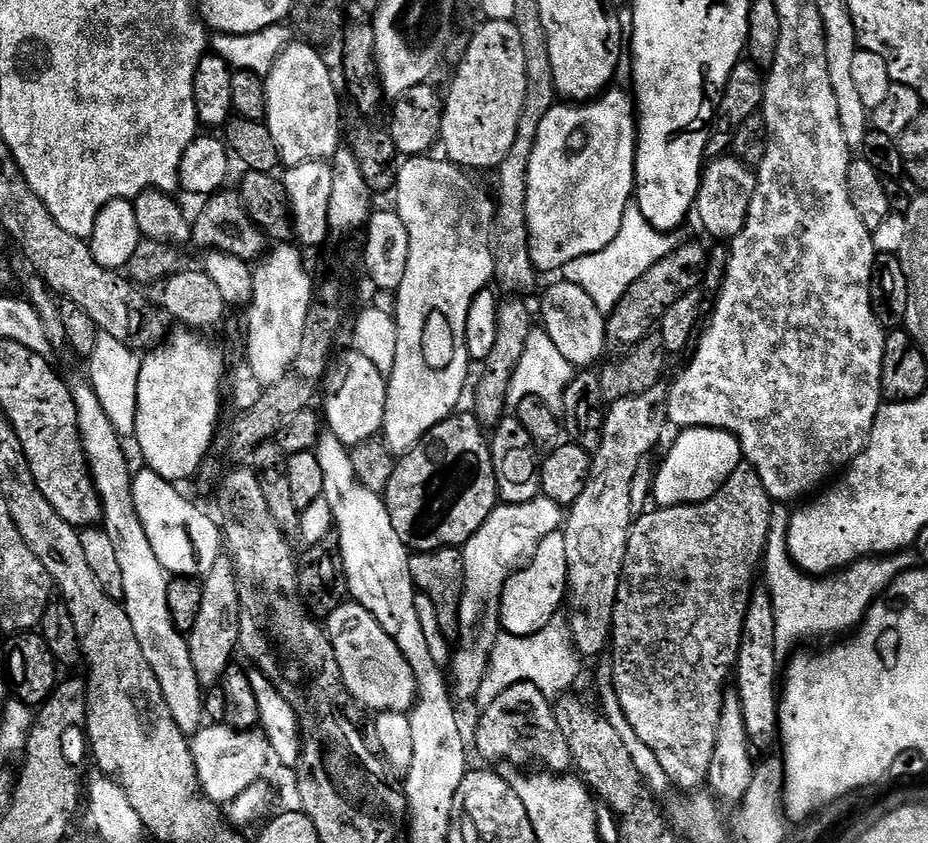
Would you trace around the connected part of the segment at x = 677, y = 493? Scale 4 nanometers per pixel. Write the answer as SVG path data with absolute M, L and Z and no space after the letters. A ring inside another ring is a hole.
M685 428L672 444L672 449L660 460L655 469L651 499L656 508L673 508L683 504L701 504L710 499L738 470L744 460L738 438L717 428Z

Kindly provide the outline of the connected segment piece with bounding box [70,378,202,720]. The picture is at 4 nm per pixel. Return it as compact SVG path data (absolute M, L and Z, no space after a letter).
M82 378L82 380L71 381L70 389L78 416L78 430L80 431L80 441L84 447L84 457L88 460L88 470L92 473L92 484L96 487L96 493L100 495L102 527L104 531L110 534L110 542L114 542L114 551L118 553L118 566L122 569L123 606L128 611L128 617L134 626L134 634L140 640L140 647L144 649L144 657L148 668L154 670L155 678L164 693L164 698L172 716L179 720L183 719L184 710L180 706L180 702L186 704L198 703L202 685L198 681L195 668L193 668L191 662L191 652L188 649L185 633L180 632L172 625L170 606L168 605L170 573L159 564L154 550L151 549L150 542L147 541L142 522L135 512L135 504L132 501L133 473L131 471L128 472L128 460L124 457L123 446L120 445L123 444L122 437L114 430L110 418L106 418L106 410L102 410L102 403L99 401L98 394L92 389L87 379Z

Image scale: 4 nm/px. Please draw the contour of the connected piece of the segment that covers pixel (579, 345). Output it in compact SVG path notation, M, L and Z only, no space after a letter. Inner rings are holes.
M557 282L545 294L540 312L544 315L543 331L548 332L550 338L554 338L554 346L558 346L562 358L566 358L566 362L570 362L573 369L588 370L605 359L604 348L609 347L606 316L598 310L598 306L594 306L590 294L586 294L582 286Z

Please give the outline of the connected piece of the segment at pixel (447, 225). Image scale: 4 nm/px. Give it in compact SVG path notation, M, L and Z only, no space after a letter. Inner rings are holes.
M432 154L409 156L403 161L404 165L400 164L396 169L394 211L402 218L402 226L406 226L406 234L410 238L410 258L406 258L402 286L394 293L394 330L398 334L398 350L392 375L387 377L388 393L382 429L383 443L392 454L411 450L431 428L461 407L460 399L464 396L464 383L468 380L470 367L464 323L474 298L493 283L496 275L490 250L490 234L496 217L495 199L489 189L487 192L479 188L465 169L450 163L447 158L435 160L434 157Z

